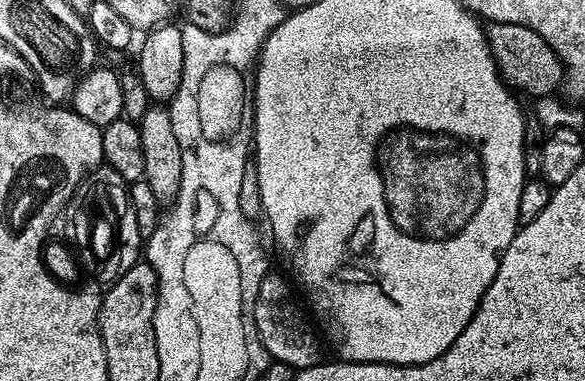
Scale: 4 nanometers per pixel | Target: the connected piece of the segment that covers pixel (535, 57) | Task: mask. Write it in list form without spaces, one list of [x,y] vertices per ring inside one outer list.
[[[494,21],[487,26],[485,33],[488,37],[488,45],[492,48],[492,58],[496,60],[496,68],[500,71],[505,85],[513,90],[521,89],[529,93],[532,99],[539,97],[550,97],[563,86],[564,64],[562,59],[538,35],[538,31],[530,31],[530,27],[519,25],[513,21]]]

